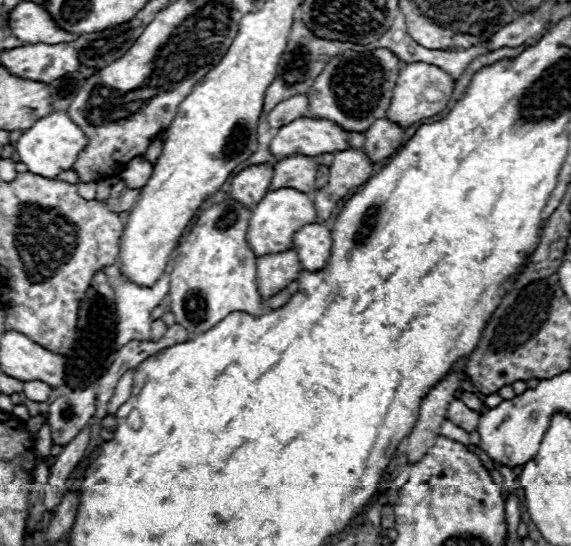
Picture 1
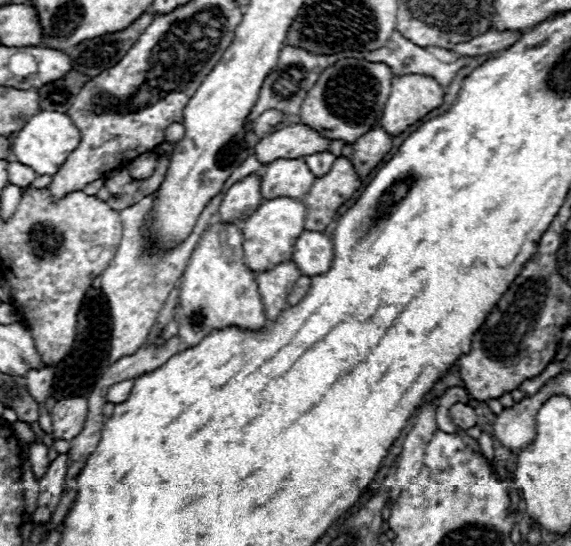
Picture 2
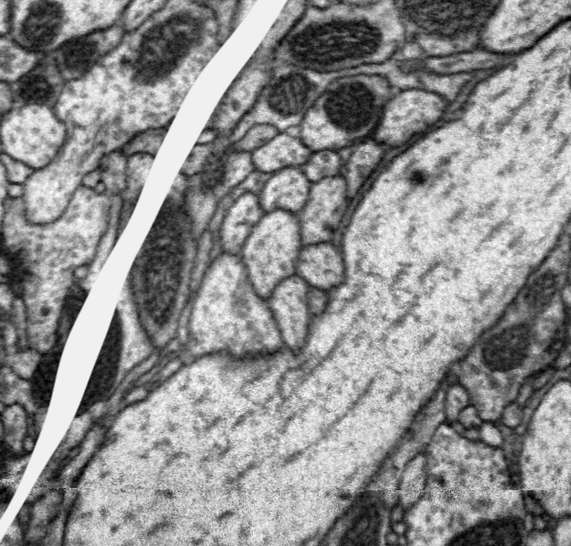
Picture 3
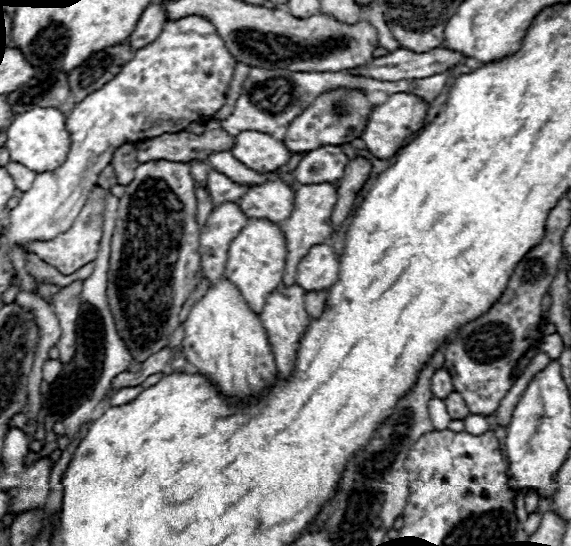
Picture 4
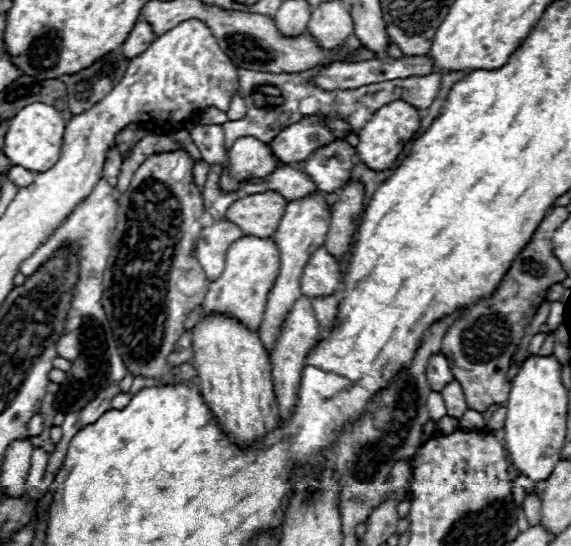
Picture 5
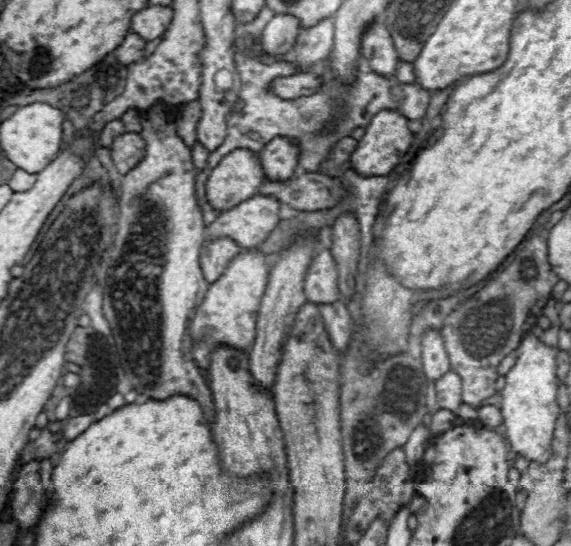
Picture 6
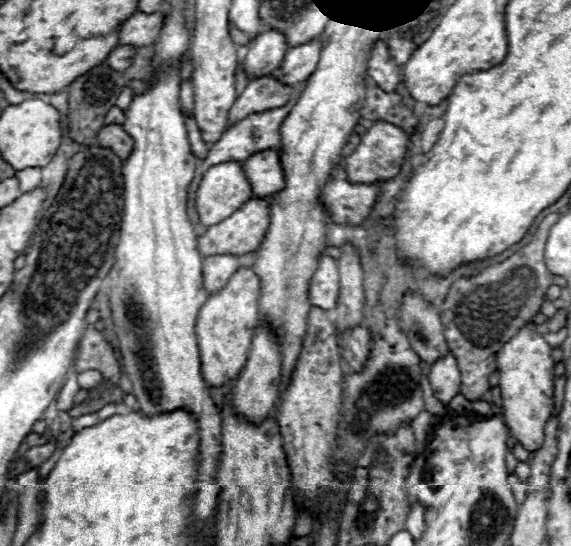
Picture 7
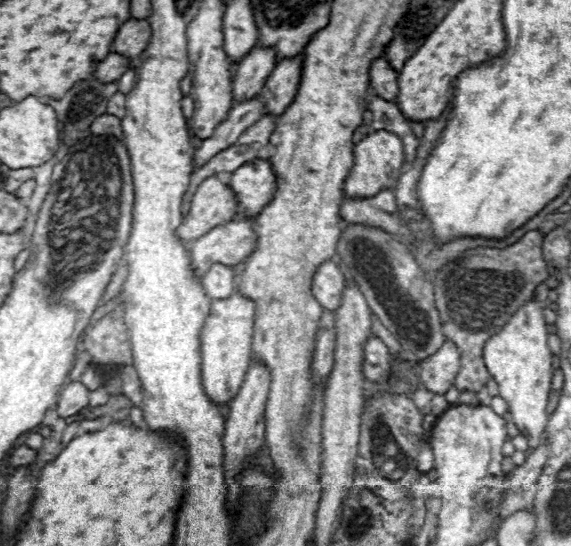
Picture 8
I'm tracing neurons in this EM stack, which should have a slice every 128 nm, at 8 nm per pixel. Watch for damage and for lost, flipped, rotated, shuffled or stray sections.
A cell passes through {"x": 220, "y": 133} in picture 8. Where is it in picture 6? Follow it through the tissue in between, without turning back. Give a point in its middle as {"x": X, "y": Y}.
{"x": 292, "y": 88}

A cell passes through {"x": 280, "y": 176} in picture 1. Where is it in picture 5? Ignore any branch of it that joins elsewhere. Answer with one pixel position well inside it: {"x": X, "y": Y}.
{"x": 259, "y": 214}

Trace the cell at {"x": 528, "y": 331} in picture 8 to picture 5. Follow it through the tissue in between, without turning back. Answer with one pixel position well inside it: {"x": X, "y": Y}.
{"x": 536, "y": 413}

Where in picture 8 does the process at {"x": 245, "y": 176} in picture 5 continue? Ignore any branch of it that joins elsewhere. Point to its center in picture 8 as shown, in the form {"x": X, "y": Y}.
{"x": 214, "y": 204}

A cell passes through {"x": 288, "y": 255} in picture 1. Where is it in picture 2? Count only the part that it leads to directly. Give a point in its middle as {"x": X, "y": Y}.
{"x": 274, "y": 285}

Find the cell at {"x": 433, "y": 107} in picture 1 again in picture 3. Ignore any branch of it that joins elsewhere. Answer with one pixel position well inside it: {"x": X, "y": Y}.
{"x": 413, "y": 112}

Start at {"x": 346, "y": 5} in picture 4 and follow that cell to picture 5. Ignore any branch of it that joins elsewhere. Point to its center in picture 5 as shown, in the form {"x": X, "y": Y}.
{"x": 331, "y": 23}

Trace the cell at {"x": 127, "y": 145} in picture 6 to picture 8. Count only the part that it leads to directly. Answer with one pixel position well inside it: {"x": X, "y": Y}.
{"x": 108, "y": 125}

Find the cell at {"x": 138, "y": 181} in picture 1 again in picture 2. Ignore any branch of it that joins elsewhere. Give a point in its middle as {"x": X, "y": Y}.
{"x": 144, "y": 167}

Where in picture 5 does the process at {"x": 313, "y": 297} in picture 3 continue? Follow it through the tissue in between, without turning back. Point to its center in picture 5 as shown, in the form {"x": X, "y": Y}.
{"x": 326, "y": 309}

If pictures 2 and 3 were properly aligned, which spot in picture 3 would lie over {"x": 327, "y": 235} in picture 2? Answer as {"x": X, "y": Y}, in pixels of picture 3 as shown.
{"x": 331, "y": 237}

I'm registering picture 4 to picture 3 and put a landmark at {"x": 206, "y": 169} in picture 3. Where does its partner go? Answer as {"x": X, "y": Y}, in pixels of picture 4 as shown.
{"x": 195, "y": 163}

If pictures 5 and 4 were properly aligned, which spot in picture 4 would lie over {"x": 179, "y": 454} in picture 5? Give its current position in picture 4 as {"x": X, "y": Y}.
{"x": 179, "y": 454}

